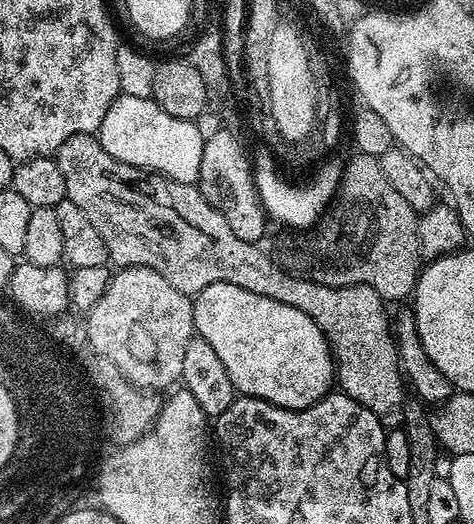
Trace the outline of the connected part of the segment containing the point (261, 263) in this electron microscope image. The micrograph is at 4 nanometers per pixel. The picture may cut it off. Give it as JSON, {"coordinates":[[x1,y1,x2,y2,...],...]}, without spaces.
{"coordinates":[[95,134,75,135,70,141,62,141,54,158,62,177,66,177,67,198,98,229,98,237,106,241,109,260,116,262,117,268,154,269,189,297,215,283,229,283,302,309,328,339,339,390,370,409,385,429,403,424,406,378,400,368,390,315,384,312,385,300,370,285,331,287,291,275,277,260,275,263,266,252,259,251,257,244,234,237,226,217,206,201,196,183,179,183,118,161,102,149]]}

